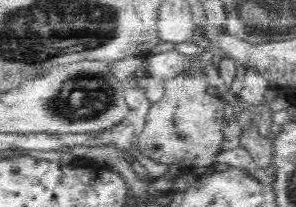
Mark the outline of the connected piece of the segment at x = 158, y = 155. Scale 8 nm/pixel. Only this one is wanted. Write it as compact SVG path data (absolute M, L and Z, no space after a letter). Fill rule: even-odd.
M207 48L206 52L197 56L188 57L189 64L183 72L176 72L171 78L163 80L164 88L161 98L157 102L149 104L149 111L146 117L143 131L139 135L136 147L147 158L156 160L163 164L177 164L181 166L182 173L194 167L210 166L216 162L217 148L223 140L222 130L225 126L224 107L220 96L209 95L207 88L210 86L206 66L211 63L215 52Z

